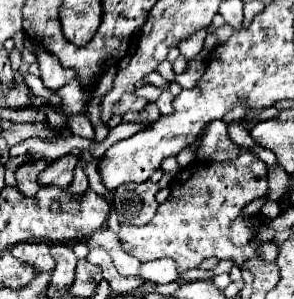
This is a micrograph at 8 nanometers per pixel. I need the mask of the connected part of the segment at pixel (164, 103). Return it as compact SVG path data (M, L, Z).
M167 89L161 91L161 95L159 95L159 99L157 99L155 103L157 103L161 115L169 115L169 113L173 113L173 105L171 105L171 103L173 103L173 95L171 95Z

